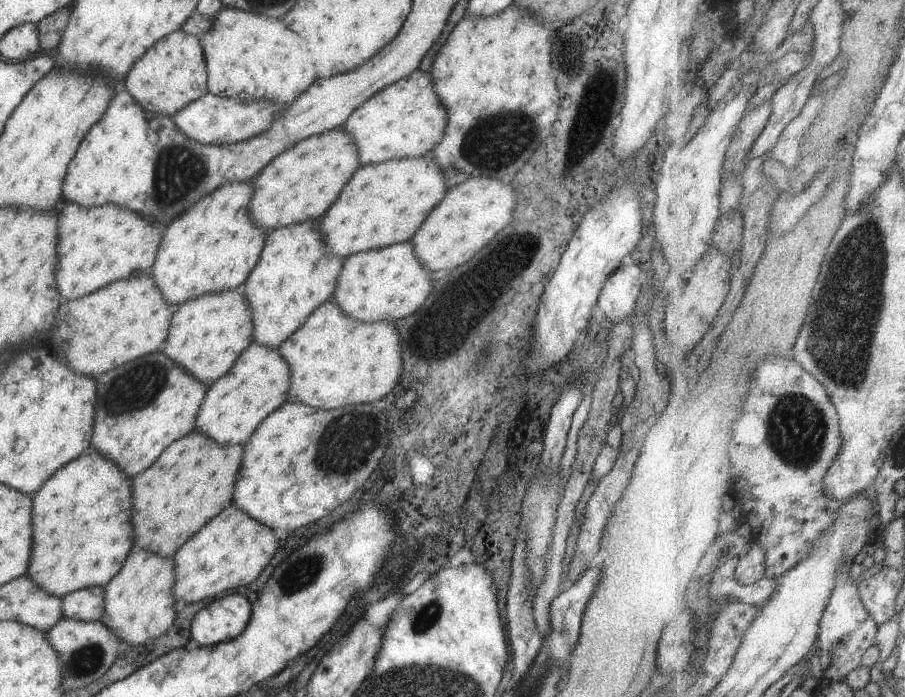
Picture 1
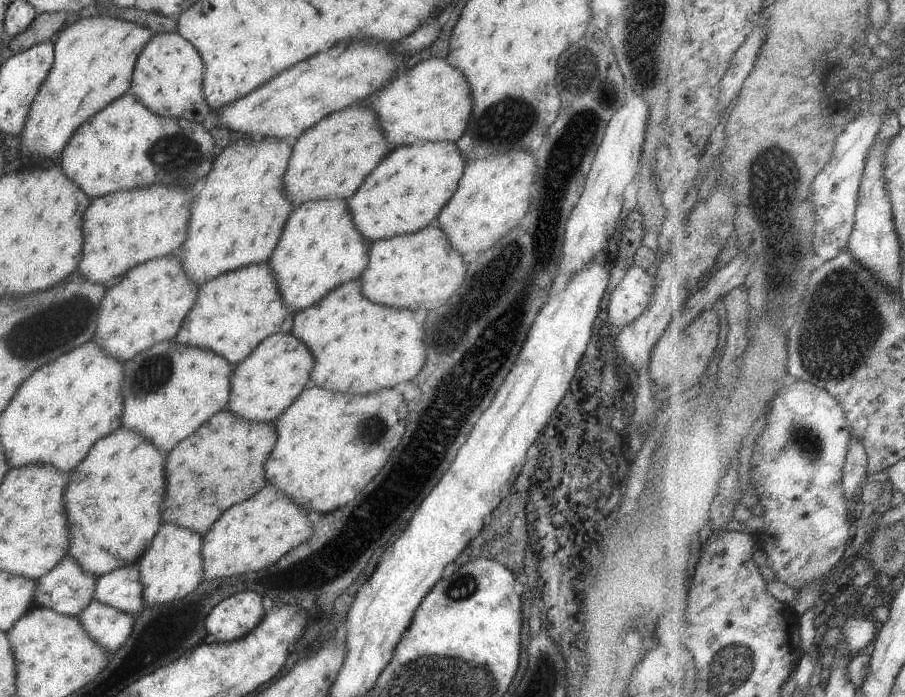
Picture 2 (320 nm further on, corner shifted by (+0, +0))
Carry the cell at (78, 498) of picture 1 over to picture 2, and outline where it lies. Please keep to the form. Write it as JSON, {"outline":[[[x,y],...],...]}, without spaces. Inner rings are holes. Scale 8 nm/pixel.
{"outline":[[[118,427],[91,446],[85,458],[69,472],[63,488],[67,556],[79,564],[81,572],[87,572],[97,579],[103,574],[135,563],[141,557],[161,524],[159,510],[165,494],[163,484],[163,454],[135,430]]]}

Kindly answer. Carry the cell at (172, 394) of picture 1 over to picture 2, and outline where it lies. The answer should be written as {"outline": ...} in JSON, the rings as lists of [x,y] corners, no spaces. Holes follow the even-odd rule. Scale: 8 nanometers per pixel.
{"outline":[[[162,341],[123,361],[123,408],[120,427],[135,430],[151,446],[169,452],[175,442],[191,434],[211,414],[221,411],[229,399],[234,366],[211,350]]]}

